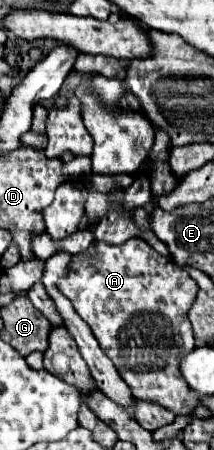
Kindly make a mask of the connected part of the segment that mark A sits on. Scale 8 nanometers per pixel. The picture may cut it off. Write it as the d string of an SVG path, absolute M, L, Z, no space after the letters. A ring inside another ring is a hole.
M132 237L116 247L92 243L86 251L72 257L70 273L58 281L58 289L72 301L76 313L90 325L102 351L110 357L134 397L160 403L176 415L188 413L198 405L198 395L190 393L190 387L186 387L186 383L182 383L182 375L178 375L178 359L194 347L188 311L198 297L198 283L182 267L156 253L144 239L138 237Z

